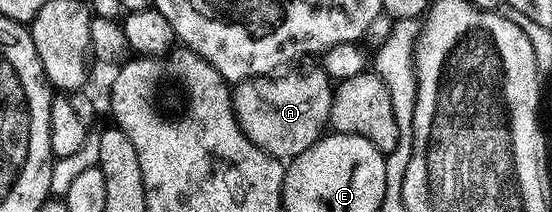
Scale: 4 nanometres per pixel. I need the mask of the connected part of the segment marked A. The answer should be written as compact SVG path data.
M320 64L284 73L236 82L232 90L233 110L251 143L271 157L292 159L326 132L334 86Z

